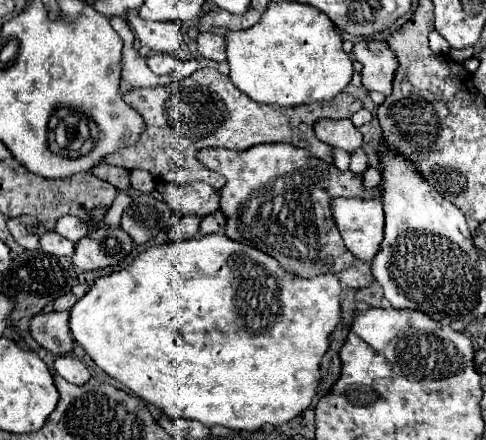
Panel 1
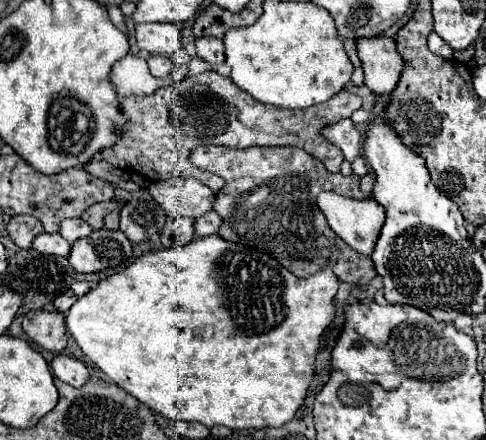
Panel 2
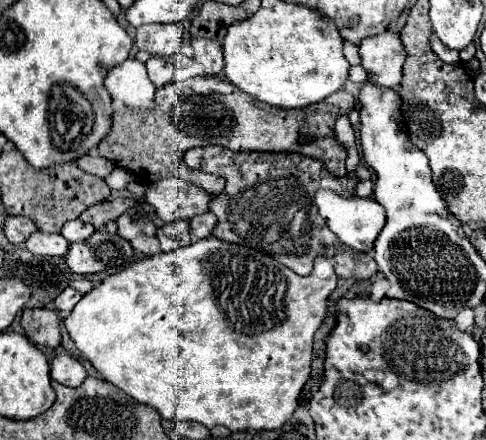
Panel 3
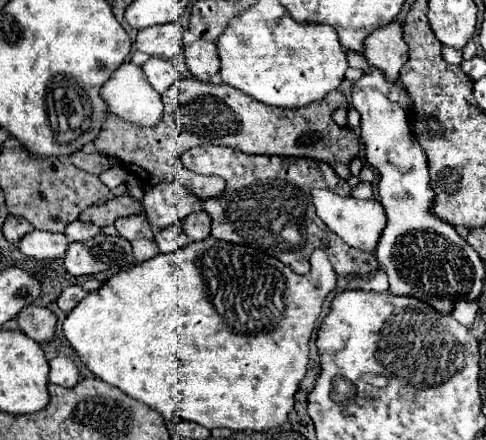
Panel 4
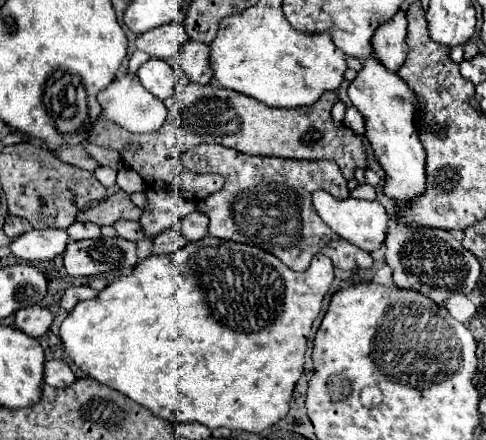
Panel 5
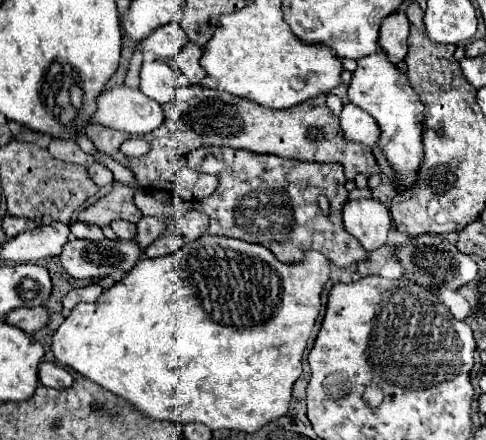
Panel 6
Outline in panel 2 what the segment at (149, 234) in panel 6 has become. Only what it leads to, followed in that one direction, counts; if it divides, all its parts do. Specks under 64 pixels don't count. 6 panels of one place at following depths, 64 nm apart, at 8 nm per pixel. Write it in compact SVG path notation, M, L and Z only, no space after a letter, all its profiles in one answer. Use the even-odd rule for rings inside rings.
M168 178L150 182L148 192L172 220L182 216L198 218L212 210L214 202L214 192L196 178Z

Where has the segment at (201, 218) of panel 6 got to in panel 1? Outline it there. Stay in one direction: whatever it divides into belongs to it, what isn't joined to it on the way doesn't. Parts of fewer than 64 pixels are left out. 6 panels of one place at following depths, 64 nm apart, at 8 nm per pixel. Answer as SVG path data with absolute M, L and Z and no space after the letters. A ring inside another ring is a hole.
M220 212L204 216L200 222L200 234L214 234L214 232L224 232L224 216Z

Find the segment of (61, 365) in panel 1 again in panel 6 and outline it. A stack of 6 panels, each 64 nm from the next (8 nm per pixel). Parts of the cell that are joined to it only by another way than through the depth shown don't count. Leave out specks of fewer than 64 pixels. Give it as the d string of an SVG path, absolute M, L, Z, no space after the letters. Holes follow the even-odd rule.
M42 362L40 370L38 370L38 380L42 386L46 388L56 388L56 390L64 390L68 386L72 386L72 376L70 372L54 362Z

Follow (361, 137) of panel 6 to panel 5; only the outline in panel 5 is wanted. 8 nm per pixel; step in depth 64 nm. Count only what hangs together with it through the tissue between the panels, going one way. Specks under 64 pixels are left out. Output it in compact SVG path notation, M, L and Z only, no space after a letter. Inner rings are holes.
M354 106L346 108L346 114L344 114L344 126L350 128L350 130L352 130L354 134L358 134L358 136L364 136L364 132L366 132L364 116L362 116Z

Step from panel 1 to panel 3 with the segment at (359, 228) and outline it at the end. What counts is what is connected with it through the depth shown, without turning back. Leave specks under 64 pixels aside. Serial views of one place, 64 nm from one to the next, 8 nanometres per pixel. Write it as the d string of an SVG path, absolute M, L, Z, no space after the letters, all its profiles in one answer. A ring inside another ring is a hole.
M318 190L314 196L314 202L318 206L320 216L326 220L328 228L350 248L358 250L358 252L370 252L374 248L374 240L378 238L380 230L386 224L386 216L384 216L384 208L370 198L342 198L338 194L334 194L332 190Z

